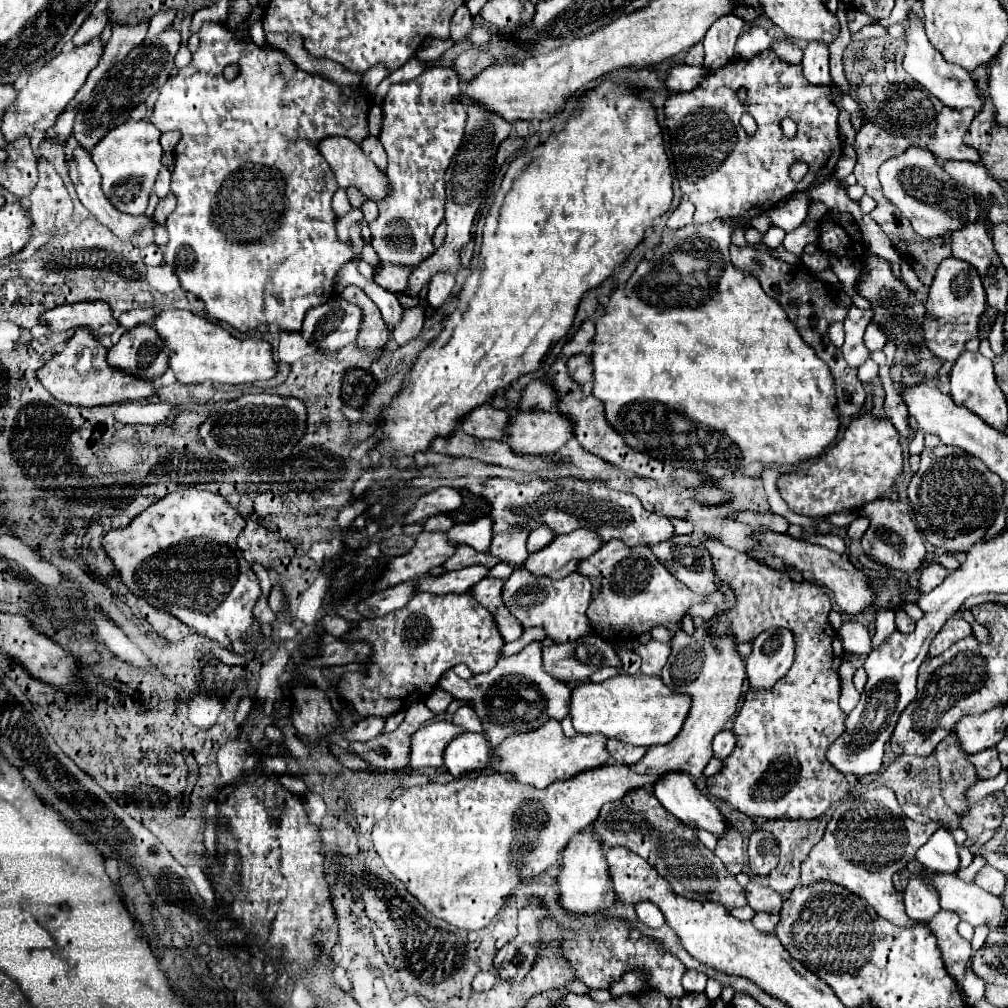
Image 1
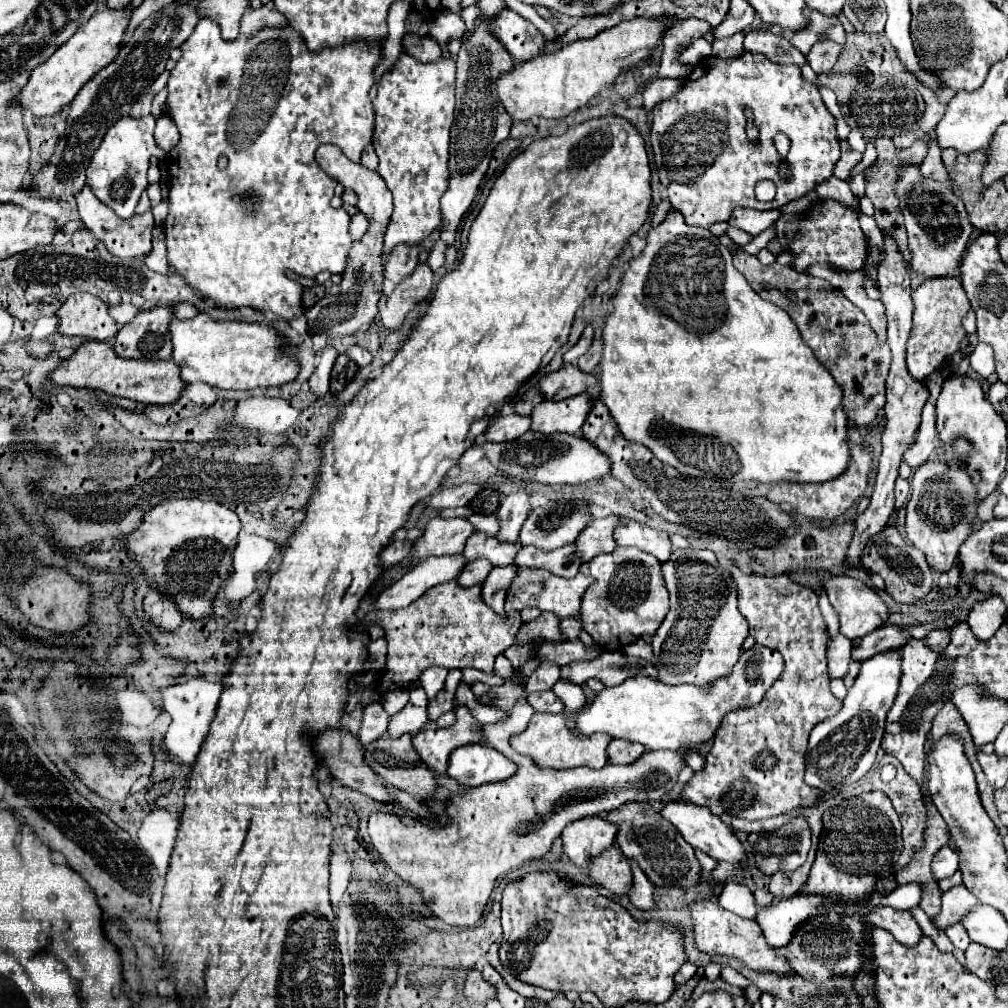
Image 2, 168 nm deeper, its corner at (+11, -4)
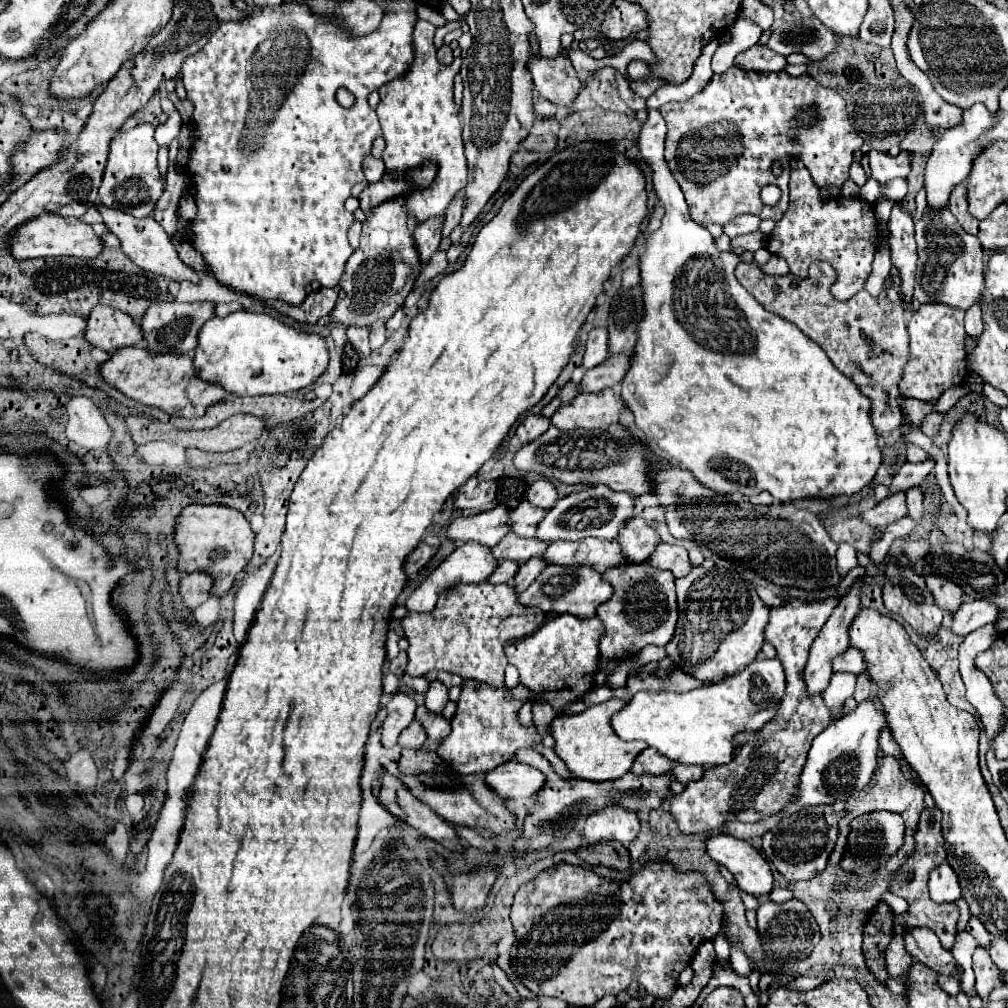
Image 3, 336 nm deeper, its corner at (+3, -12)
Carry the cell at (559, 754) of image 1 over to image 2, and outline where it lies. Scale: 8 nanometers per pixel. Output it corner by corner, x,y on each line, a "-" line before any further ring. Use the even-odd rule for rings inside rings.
535,712
529,726
511,736
511,748
523,756
529,756
537,768
553,768
553,770
569,770
577,766
589,766
589,768
603,768
607,764
605,748
611,742
607,734
591,734
581,736
575,730
575,712
567,714
539,714

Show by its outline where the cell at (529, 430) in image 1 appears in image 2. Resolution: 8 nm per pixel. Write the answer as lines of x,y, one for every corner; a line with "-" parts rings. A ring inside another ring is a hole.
579,394
561,402
541,402
531,412
531,428
539,434
577,434
591,410
591,396

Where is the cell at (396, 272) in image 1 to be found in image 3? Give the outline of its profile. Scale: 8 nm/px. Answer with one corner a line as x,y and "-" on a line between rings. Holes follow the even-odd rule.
443,216
441,218
429,218
427,222
419,222
415,226
413,238
417,244
417,250
421,254
421,262
427,262
429,256
439,248
441,242
441,230
443,230

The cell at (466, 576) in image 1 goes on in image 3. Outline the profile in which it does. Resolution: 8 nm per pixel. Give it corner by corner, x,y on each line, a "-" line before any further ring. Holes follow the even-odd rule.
503,560
503,562
497,566
495,574
489,578
489,582
491,582
491,584
513,582
513,578
515,578
517,570
519,570
519,562
515,562
515,560

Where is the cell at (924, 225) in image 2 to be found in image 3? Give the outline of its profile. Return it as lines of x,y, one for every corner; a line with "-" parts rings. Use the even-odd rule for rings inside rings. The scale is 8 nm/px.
949,208
939,214
923,214
923,218
915,222
915,238
919,260
913,298
919,304
937,302
961,310
971,308
981,296
981,290
985,288
983,250
979,246
979,240
961,230

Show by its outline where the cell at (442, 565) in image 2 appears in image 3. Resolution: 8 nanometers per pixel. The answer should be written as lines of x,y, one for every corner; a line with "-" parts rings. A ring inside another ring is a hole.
465,542
463,546
459,546
451,556
447,556
435,570
431,576
427,576
427,580
413,592
413,596
407,600
407,610
409,612
431,612
437,604
437,598
443,594
443,590
449,590
455,584
473,584
473,582
483,582
487,580
495,568
497,568
499,560
491,554
491,548
479,544
479,542

